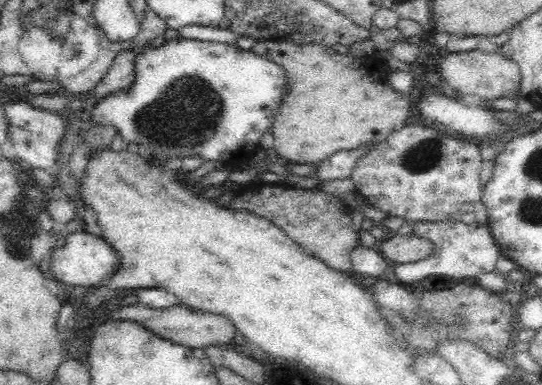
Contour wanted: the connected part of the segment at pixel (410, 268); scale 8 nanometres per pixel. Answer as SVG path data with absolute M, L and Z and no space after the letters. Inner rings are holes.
M461 220L453 221L413 221L410 223L411 234L429 240L432 253L424 260L411 263L394 264L390 267L390 275L395 282L411 287L417 282L427 279L475 280L482 272L497 273L496 265L501 251L488 226L477 222L465 224Z

